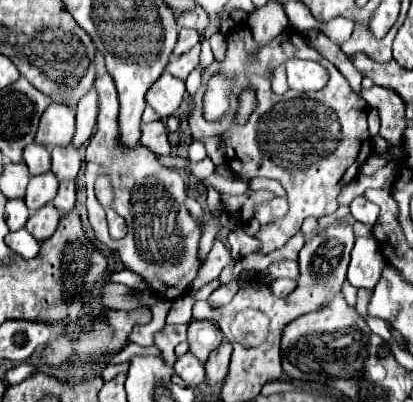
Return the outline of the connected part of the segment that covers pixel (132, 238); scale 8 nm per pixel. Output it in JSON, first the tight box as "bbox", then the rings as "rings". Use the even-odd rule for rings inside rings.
{"bbox":[86,73,200,301],"rings":[[[108,73],[98,75],[94,89],[98,93],[98,123],[86,149],[86,193],[94,193],[94,183],[100,175],[110,179],[114,191],[112,209],[126,219],[128,235],[120,241],[110,239],[106,245],[120,255],[126,269],[140,273],[152,283],[156,297],[174,301],[190,289],[200,269],[196,259],[200,225],[184,207],[184,179],[176,169],[160,165],[156,155],[142,145],[136,149],[122,149],[116,141],[118,95],[112,77]]]}

